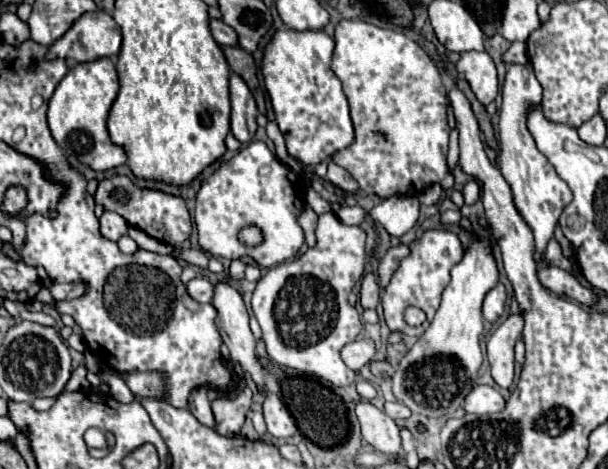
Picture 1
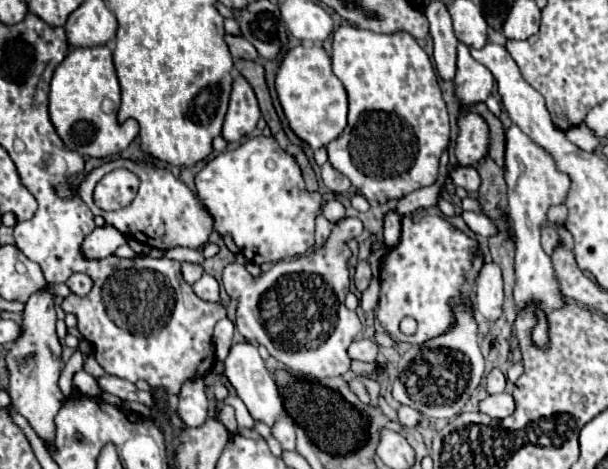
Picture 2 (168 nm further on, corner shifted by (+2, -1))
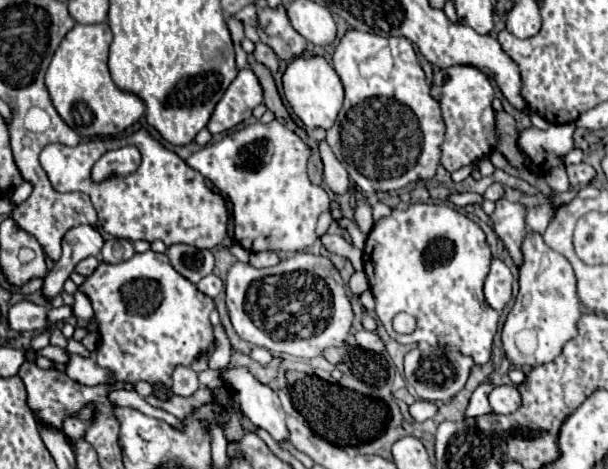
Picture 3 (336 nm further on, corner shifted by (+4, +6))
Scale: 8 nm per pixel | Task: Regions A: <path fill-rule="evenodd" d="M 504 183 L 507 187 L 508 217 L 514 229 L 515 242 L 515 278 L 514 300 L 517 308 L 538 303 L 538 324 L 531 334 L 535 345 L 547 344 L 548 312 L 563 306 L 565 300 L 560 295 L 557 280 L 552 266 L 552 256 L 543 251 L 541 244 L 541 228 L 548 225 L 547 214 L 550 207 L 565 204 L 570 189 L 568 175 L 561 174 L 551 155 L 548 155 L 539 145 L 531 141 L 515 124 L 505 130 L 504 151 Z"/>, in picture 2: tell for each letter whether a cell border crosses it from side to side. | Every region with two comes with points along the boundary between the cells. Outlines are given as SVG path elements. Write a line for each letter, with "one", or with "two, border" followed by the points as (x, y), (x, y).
A: one

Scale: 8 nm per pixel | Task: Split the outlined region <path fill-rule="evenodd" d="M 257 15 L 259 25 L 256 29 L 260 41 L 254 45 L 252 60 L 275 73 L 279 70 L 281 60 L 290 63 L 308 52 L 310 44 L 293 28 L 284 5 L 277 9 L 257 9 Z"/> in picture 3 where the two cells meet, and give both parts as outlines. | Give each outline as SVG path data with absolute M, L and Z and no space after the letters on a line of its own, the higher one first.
M284 5L277 9L257 9L257 15L259 25L256 29L260 42L270 46L280 61L290 63L308 52L310 44L293 28Z
M260 41L255 43L254 47L255 52L252 60L263 64L272 73L277 72L279 70L280 59L276 56L274 50Z

